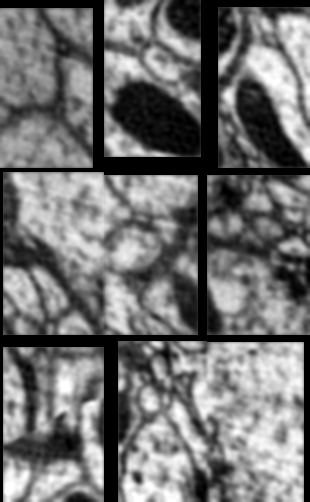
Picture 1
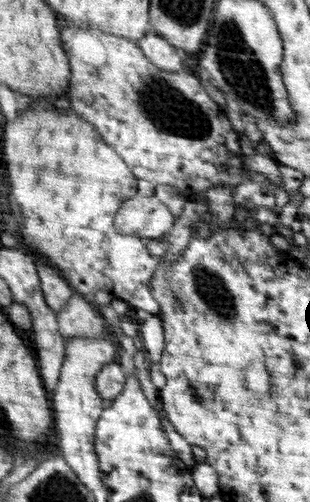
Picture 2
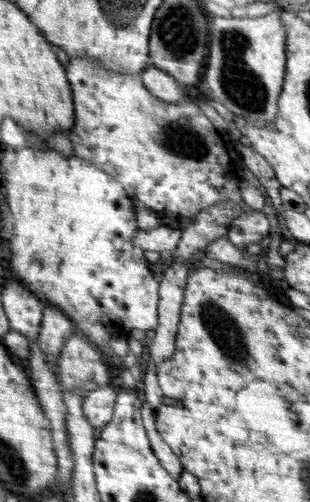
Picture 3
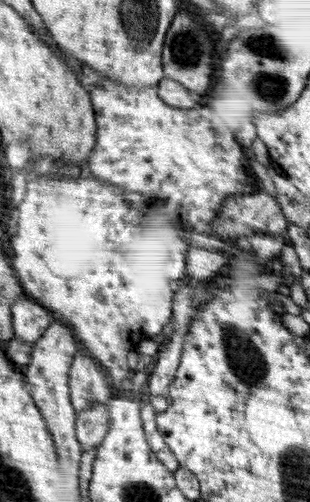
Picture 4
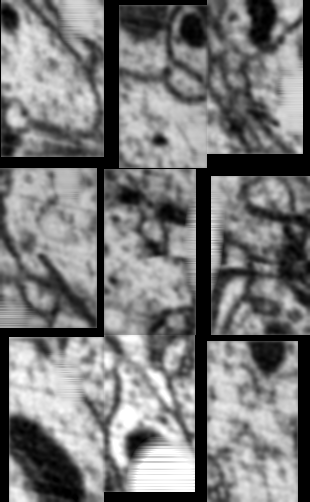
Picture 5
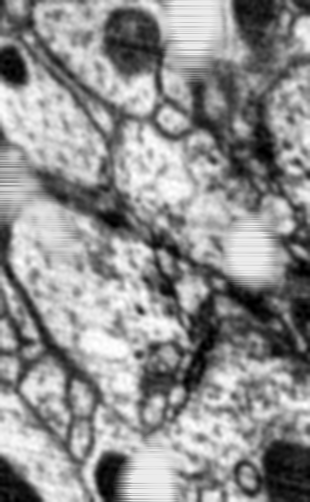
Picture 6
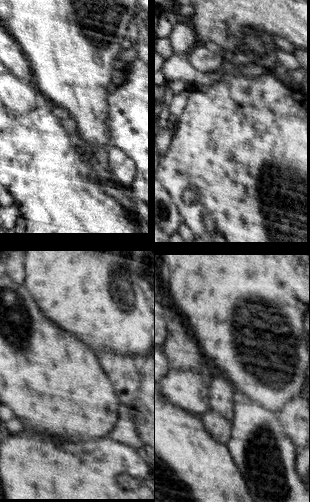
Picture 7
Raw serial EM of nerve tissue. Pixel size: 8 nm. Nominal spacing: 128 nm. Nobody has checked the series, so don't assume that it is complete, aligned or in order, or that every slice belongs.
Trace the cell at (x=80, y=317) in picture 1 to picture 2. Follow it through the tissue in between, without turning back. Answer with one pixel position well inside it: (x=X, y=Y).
(x=82, y=319)

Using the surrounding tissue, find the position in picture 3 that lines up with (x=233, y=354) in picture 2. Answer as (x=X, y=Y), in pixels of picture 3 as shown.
(x=232, y=376)

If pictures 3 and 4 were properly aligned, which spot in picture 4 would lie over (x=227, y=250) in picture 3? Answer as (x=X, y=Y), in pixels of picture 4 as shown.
(x=240, y=252)

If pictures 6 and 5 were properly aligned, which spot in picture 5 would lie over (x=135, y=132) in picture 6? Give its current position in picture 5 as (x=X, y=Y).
(x=144, y=105)

